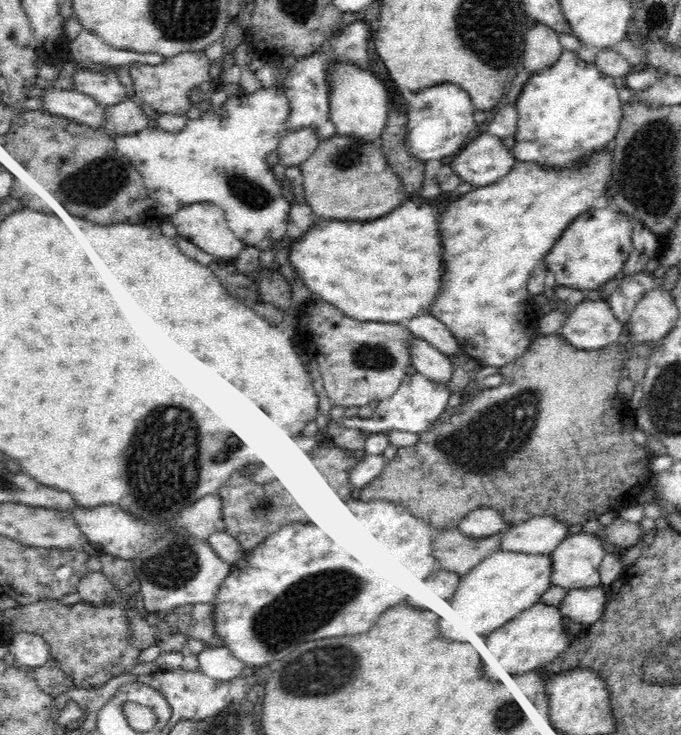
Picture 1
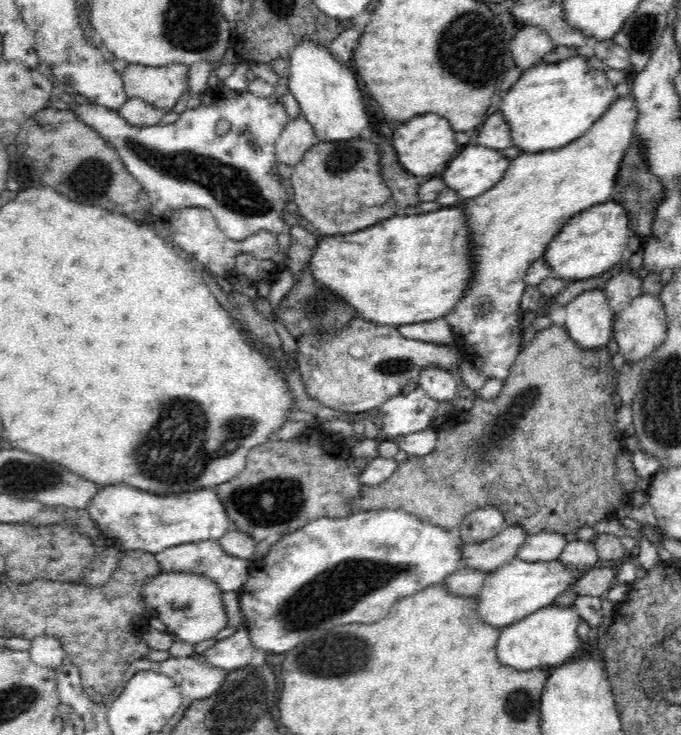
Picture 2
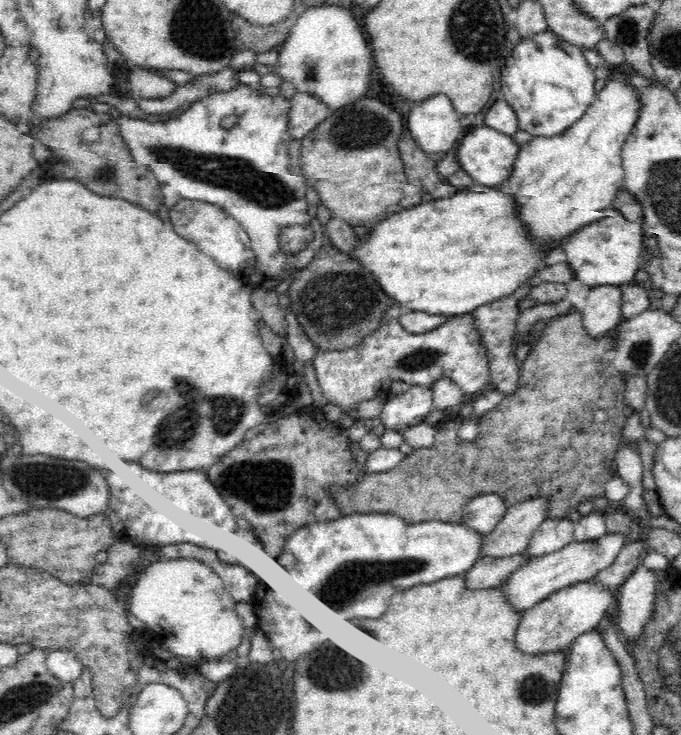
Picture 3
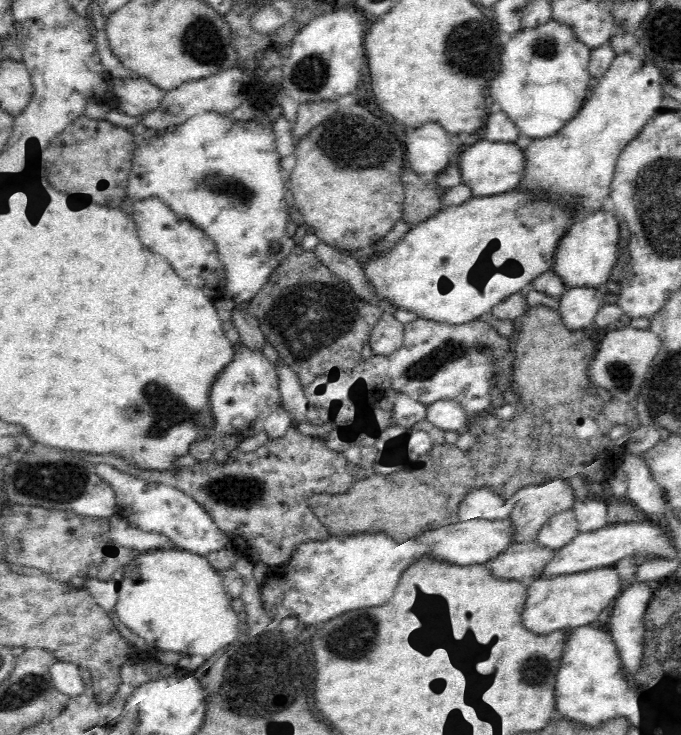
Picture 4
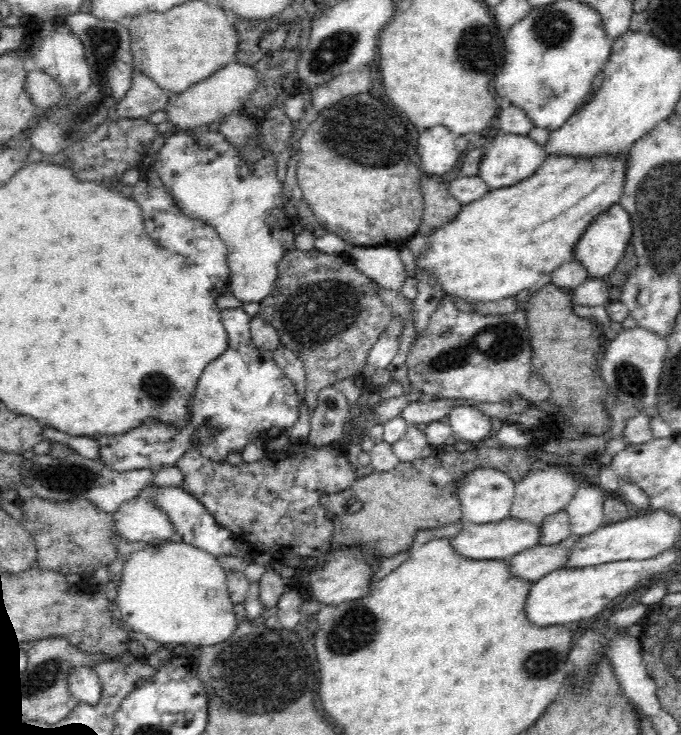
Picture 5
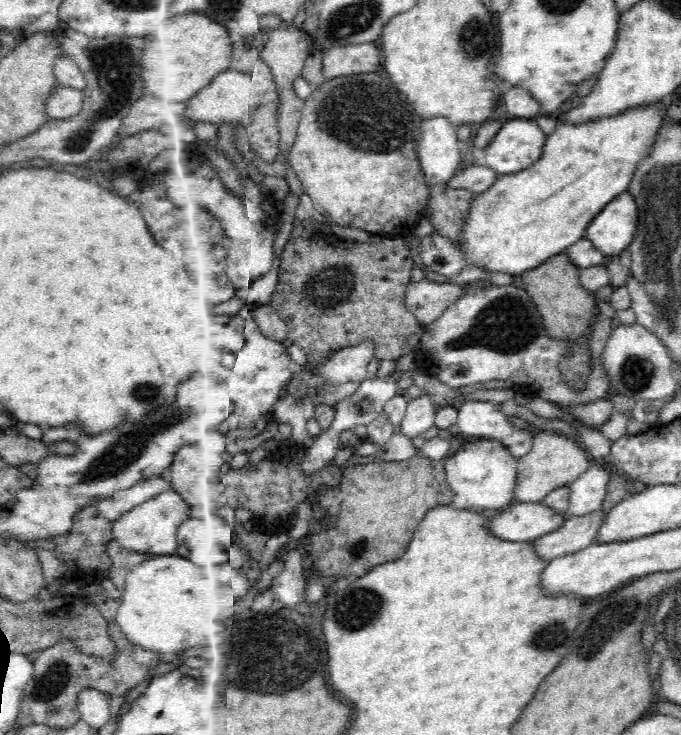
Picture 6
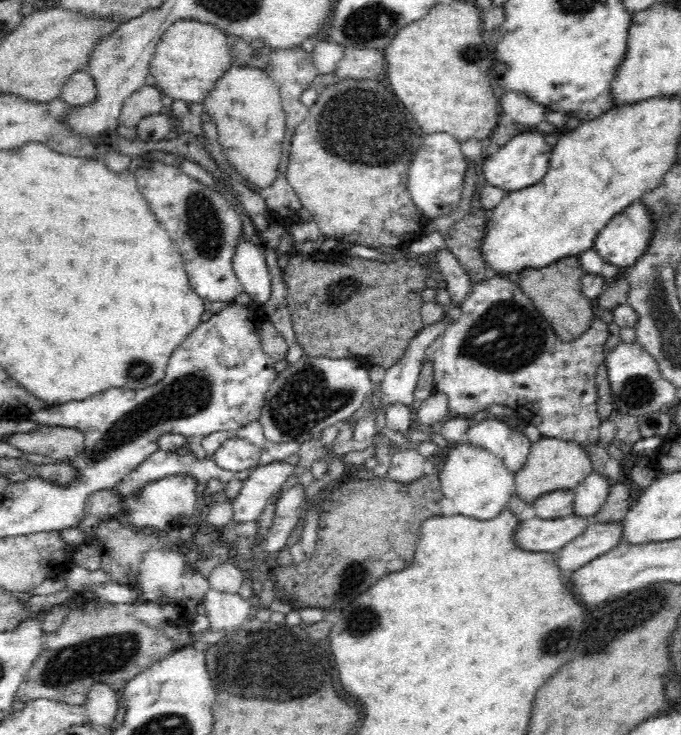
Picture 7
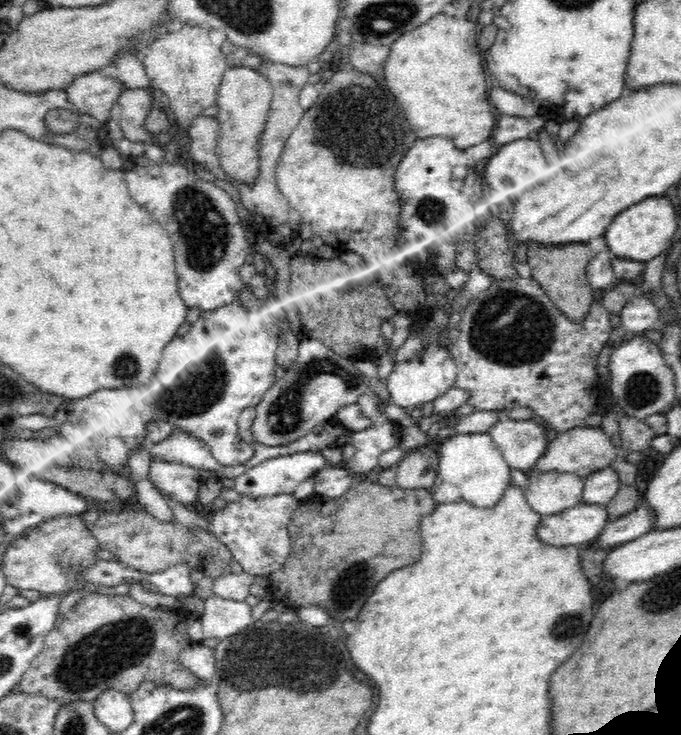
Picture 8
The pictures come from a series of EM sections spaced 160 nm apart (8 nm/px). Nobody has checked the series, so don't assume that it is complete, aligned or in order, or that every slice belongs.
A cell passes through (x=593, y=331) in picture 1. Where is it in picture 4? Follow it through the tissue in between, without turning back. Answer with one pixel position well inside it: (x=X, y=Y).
(x=578, y=307)

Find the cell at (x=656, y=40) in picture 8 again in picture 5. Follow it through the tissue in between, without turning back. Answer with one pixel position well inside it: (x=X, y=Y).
(x=643, y=81)

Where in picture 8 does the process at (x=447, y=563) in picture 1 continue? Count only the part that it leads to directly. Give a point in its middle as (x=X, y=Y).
(x=582, y=451)

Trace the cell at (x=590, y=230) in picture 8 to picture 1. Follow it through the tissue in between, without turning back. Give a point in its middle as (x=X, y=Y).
(x=385, y=272)

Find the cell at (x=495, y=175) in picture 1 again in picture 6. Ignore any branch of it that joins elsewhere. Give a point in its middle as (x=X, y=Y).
(x=518, y=146)

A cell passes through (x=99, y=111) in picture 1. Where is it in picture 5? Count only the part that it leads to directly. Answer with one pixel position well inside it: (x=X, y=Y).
(x=204, y=173)

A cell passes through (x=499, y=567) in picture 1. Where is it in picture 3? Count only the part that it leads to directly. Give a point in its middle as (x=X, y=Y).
(x=581, y=561)

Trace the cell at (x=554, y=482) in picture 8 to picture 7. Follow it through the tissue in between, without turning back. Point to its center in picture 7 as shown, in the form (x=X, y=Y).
(x=558, y=504)

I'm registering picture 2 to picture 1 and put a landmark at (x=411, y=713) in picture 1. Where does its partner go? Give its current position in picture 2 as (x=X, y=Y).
(x=419, y=709)

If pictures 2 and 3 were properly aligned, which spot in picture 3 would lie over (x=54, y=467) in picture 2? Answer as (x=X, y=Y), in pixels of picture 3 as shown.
(x=60, y=469)

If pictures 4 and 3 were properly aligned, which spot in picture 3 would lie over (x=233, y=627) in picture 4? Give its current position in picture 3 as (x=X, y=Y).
(x=240, y=637)

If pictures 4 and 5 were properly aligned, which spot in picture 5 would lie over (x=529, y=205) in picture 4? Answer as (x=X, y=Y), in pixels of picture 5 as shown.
(x=536, y=201)

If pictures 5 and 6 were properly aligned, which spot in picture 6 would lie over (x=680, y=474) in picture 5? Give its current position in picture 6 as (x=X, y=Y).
(x=680, y=460)

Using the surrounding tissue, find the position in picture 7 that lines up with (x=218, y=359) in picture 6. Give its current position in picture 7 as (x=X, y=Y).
(x=220, y=355)

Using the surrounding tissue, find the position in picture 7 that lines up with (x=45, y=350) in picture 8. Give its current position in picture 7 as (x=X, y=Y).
(x=50, y=347)

